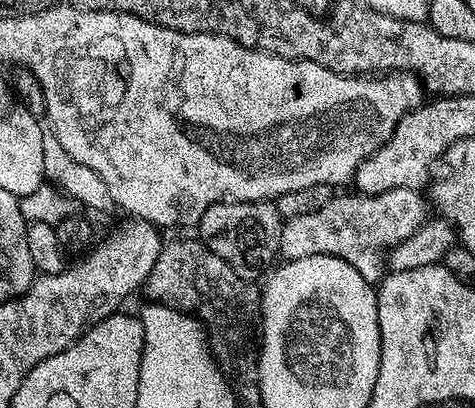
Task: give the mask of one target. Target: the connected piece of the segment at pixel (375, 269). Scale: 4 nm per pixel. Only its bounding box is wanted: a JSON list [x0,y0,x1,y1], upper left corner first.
[280,188,427,284]

